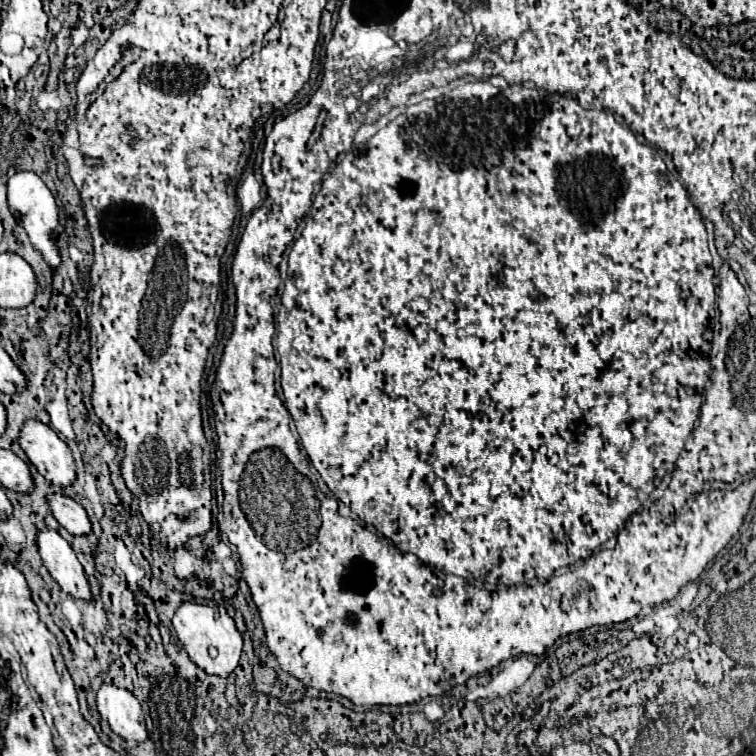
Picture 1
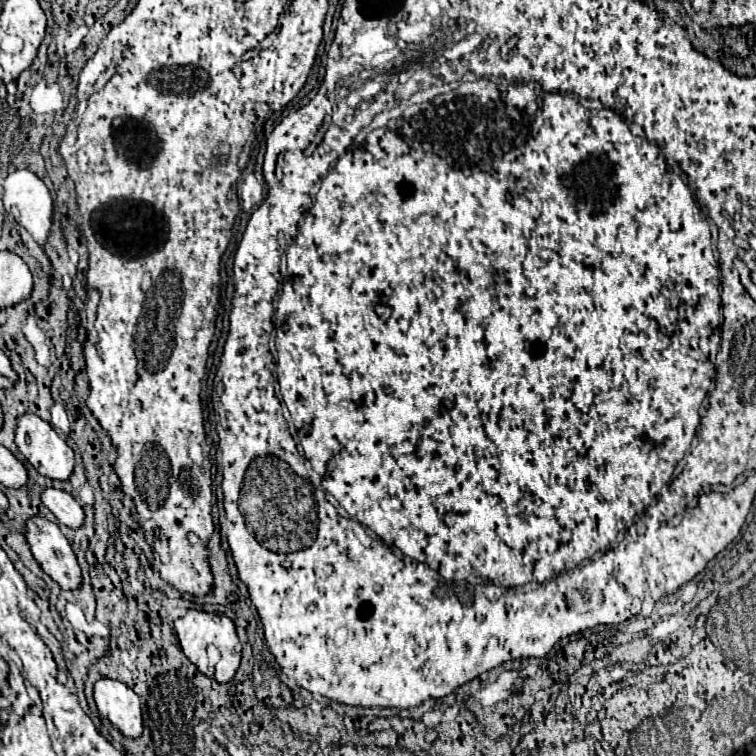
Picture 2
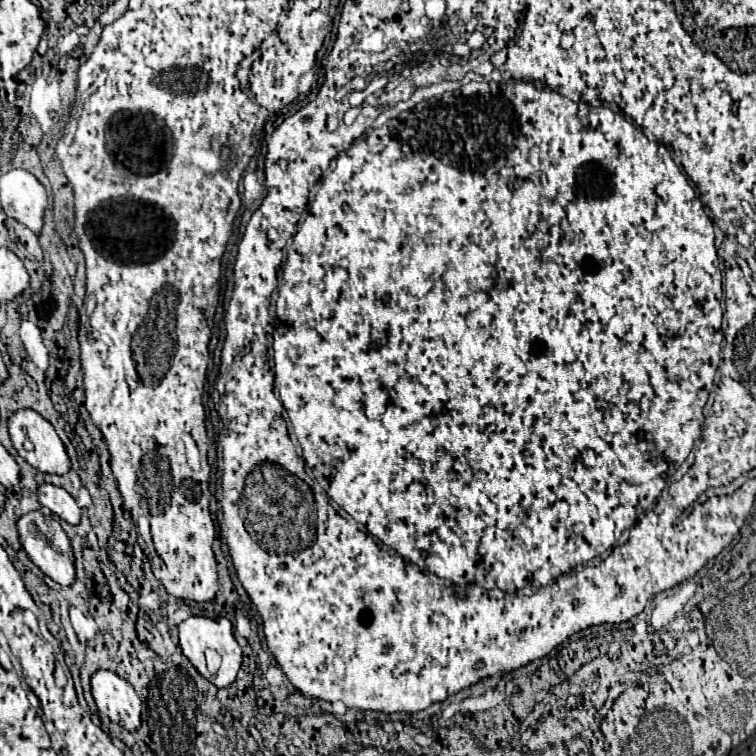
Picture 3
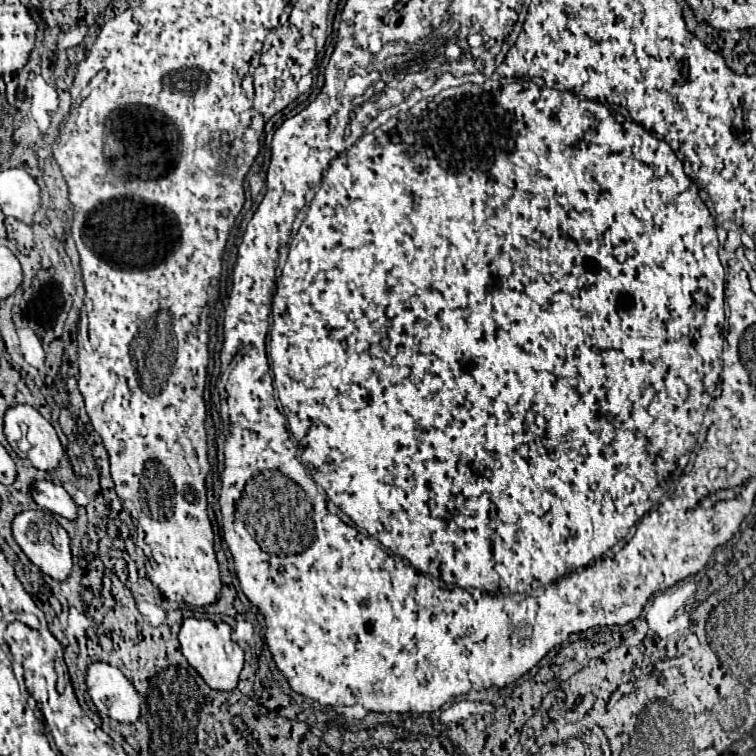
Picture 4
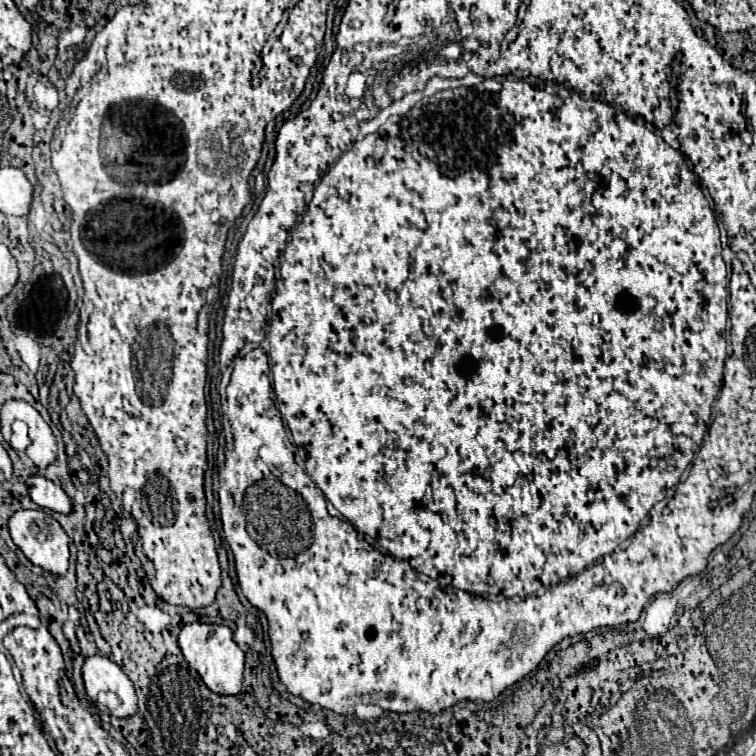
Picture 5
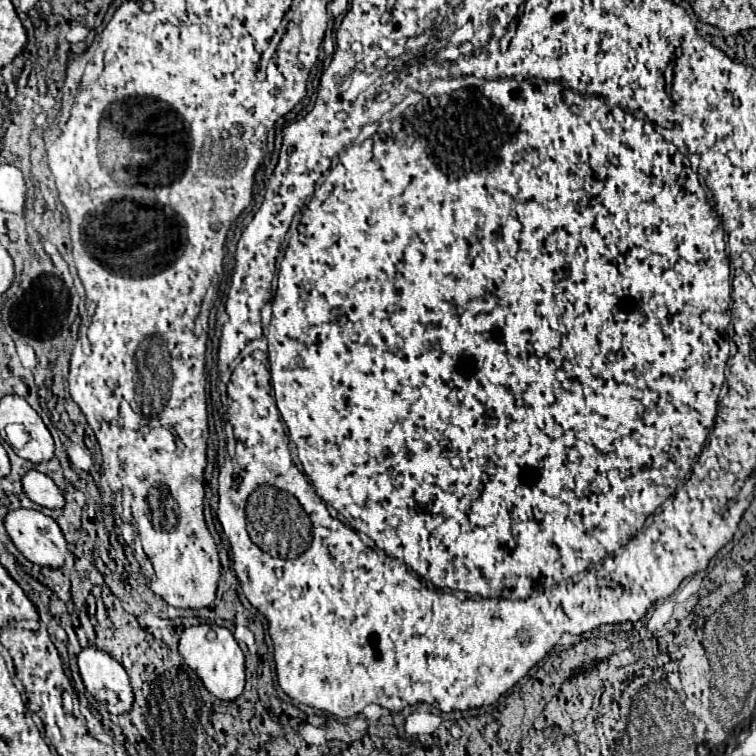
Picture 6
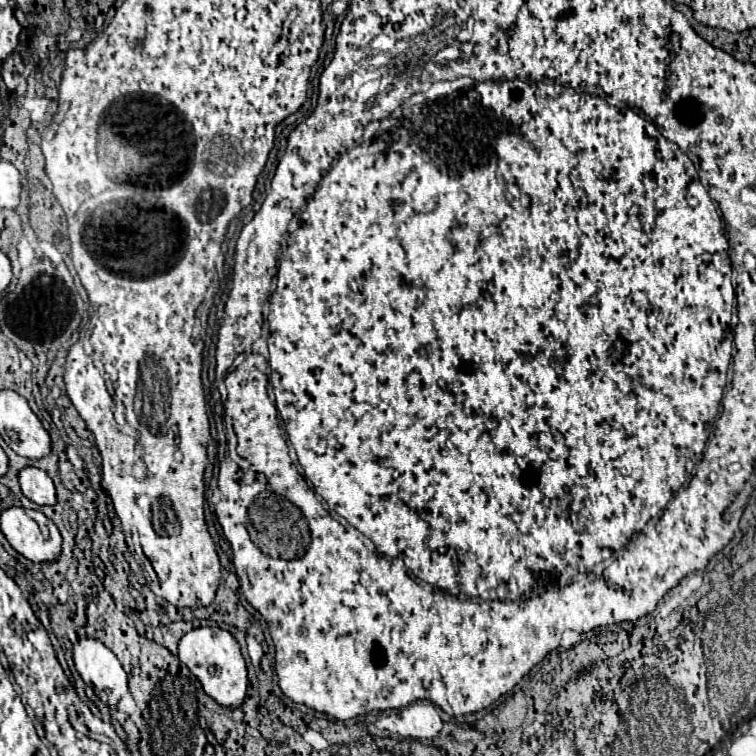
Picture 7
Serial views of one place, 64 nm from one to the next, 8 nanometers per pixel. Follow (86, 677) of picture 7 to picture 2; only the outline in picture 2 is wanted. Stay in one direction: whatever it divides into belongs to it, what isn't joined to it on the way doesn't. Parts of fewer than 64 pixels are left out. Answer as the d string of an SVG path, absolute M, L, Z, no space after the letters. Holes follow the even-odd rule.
M100 678L94 686L94 700L100 716L108 718L124 736L138 738L142 734L140 698L126 684Z

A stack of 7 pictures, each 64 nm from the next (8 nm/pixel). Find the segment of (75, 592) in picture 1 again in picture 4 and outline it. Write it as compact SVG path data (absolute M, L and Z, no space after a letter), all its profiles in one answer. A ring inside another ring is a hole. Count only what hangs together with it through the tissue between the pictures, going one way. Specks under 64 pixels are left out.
M28 510L28 512L22 512L22 514L18 514L14 518L12 530L14 530L14 538L16 538L18 546L30 558L32 564L36 564L44 574L48 574L50 578L54 578L58 582L68 580L68 576L72 572L70 538L68 538L66 530L54 520L54 516L50 512L44 512L44 510Z

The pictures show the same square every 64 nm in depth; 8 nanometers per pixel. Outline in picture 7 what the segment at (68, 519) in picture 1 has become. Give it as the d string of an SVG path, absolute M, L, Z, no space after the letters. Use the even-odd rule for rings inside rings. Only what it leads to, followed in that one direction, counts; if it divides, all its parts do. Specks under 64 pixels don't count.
M28 466L24 468L20 474L20 488L22 488L22 494L26 498L30 498L34 504L38 506L52 506L56 504L56 488L54 488L54 482L52 478L40 470L40 468L34 468L34 466Z

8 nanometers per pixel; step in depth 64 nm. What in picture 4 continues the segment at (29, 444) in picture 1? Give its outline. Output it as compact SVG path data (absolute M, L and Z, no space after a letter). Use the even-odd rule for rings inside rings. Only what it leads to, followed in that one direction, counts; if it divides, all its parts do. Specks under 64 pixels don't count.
M22 404L22 406L10 408L4 418L4 432L12 446L16 446L18 440L22 438L20 424L28 426L26 438L32 444L32 448L24 454L24 458L28 458L34 468L44 470L44 472L58 468L60 460L64 456L64 450L62 450L62 444L56 436L56 430L52 428L52 424L46 418L42 418L42 414L38 410L34 410L32 406Z

